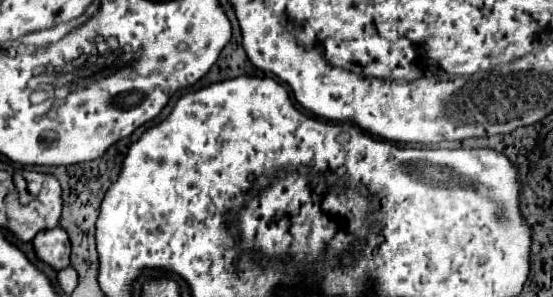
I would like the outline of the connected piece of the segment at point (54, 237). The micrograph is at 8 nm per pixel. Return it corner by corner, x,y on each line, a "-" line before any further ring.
61,227
45,233
37,233
37,237
33,239
33,247
35,247
37,259
51,265
55,271
65,269
69,265
71,243
67,233

